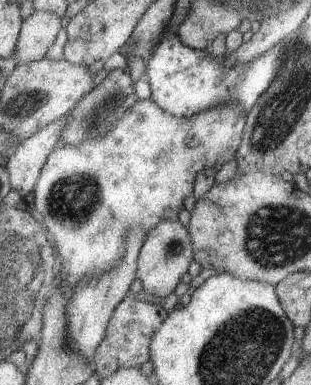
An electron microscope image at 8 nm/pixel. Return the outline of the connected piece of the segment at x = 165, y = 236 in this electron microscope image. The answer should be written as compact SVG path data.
M164 220L154 230L147 234L139 258L138 278L142 284L142 290L150 296L159 296L166 299L176 290L180 284L182 275L188 272L190 264L194 262L195 247L190 231L179 221Z

